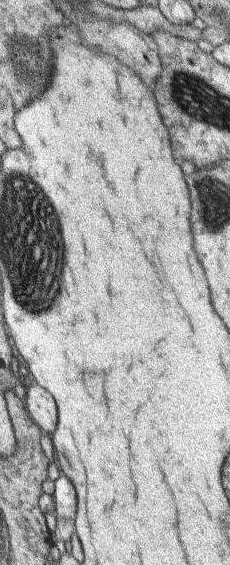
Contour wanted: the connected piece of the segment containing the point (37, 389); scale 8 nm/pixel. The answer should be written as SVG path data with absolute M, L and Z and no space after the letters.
M38 384L26 390L27 396L24 403L27 413L43 433L48 433L51 436L57 429L57 405L55 405L55 399L51 397L49 391L45 391Z

